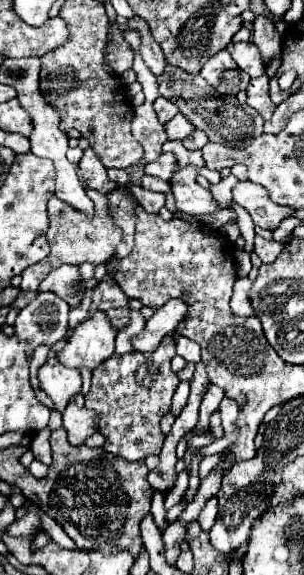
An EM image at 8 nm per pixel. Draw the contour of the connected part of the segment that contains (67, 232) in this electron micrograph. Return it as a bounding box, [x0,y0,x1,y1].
[20,188,122,290]

